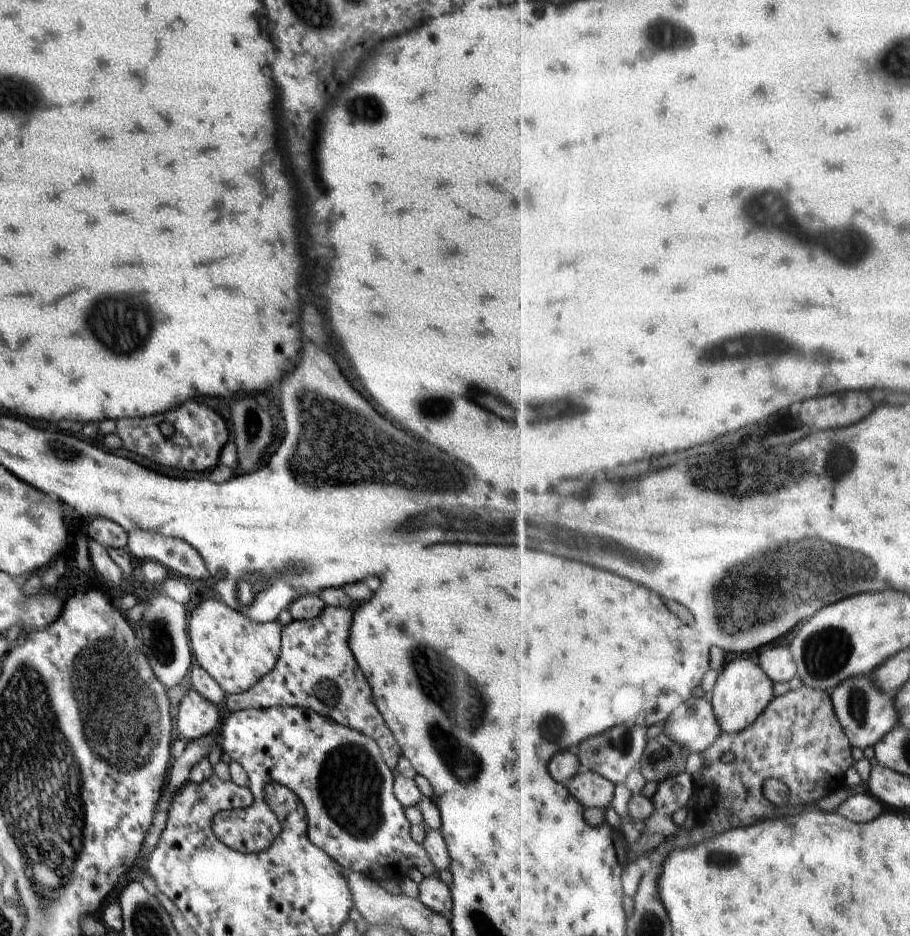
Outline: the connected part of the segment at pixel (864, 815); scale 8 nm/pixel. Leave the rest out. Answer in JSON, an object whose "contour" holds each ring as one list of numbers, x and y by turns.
{"contour":[[872,792,853,794,836,810,844,818,857,823,867,823,880,818,885,813,885,804]]}

